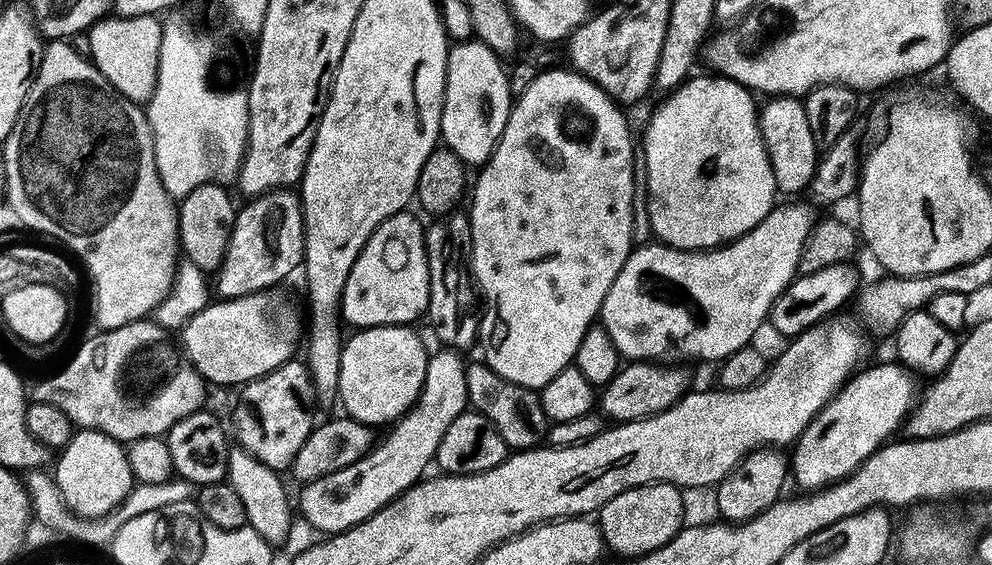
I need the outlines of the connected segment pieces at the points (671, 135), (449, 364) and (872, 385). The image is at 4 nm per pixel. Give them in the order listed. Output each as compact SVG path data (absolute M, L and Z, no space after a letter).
M707 74L708 76L696 76L684 81L673 88L663 97L664 101L652 112L648 120L648 129L644 132L644 172L648 175L648 221L652 227L651 235L661 244L668 244L671 248L681 248L687 252L702 252L709 248L718 248L732 243L739 236L746 235L751 228L758 226L770 214L778 200L778 189L775 176L772 173L771 158L764 147L763 135L760 133L760 121L758 119L758 104L755 104L753 93L743 88L736 80L729 76L719 74Z
M433 351L428 357L428 369L420 391L420 399L391 425L392 433L381 444L379 441L372 451L367 452L361 460L346 466L346 470L338 470L334 474L326 474L322 478L311 480L310 483L299 489L301 491L300 508L298 504L299 515L301 512L318 531L324 532L320 534L345 532L346 529L370 518L375 512L385 508L391 500L401 496L413 484L420 483L422 477L427 473L424 471L427 470L428 463L431 465L435 461L436 451L442 442L442 434L446 434L446 430L450 430L450 422L454 422L454 418L458 418L458 414L465 412L468 404L466 374L464 373L466 360L463 360L465 357L459 351L439 351Z
M893 361L892 362L884 362L882 364L878 364L876 366L872 366L868 369L861 369L858 373L855 373L851 379L847 381L843 388L840 389L839 392L836 393L836 396L833 400L828 403L824 409L818 413L817 416L814 417L813 420L809 422L806 426L806 430L802 430L802 434L796 440L794 447L790 452L790 476L791 479L796 479L796 484L800 488L806 488L802 490L819 490L827 488L831 484L835 484L836 481L841 481L847 479L849 475L856 472L861 466L863 466L863 462L870 455L875 454L875 452L883 447L885 444L889 442L889 440L895 435L894 432L901 431L903 424L906 422L908 416L910 416L915 404L918 400L918 392L916 396L916 384L914 382L915 375L902 364Z

